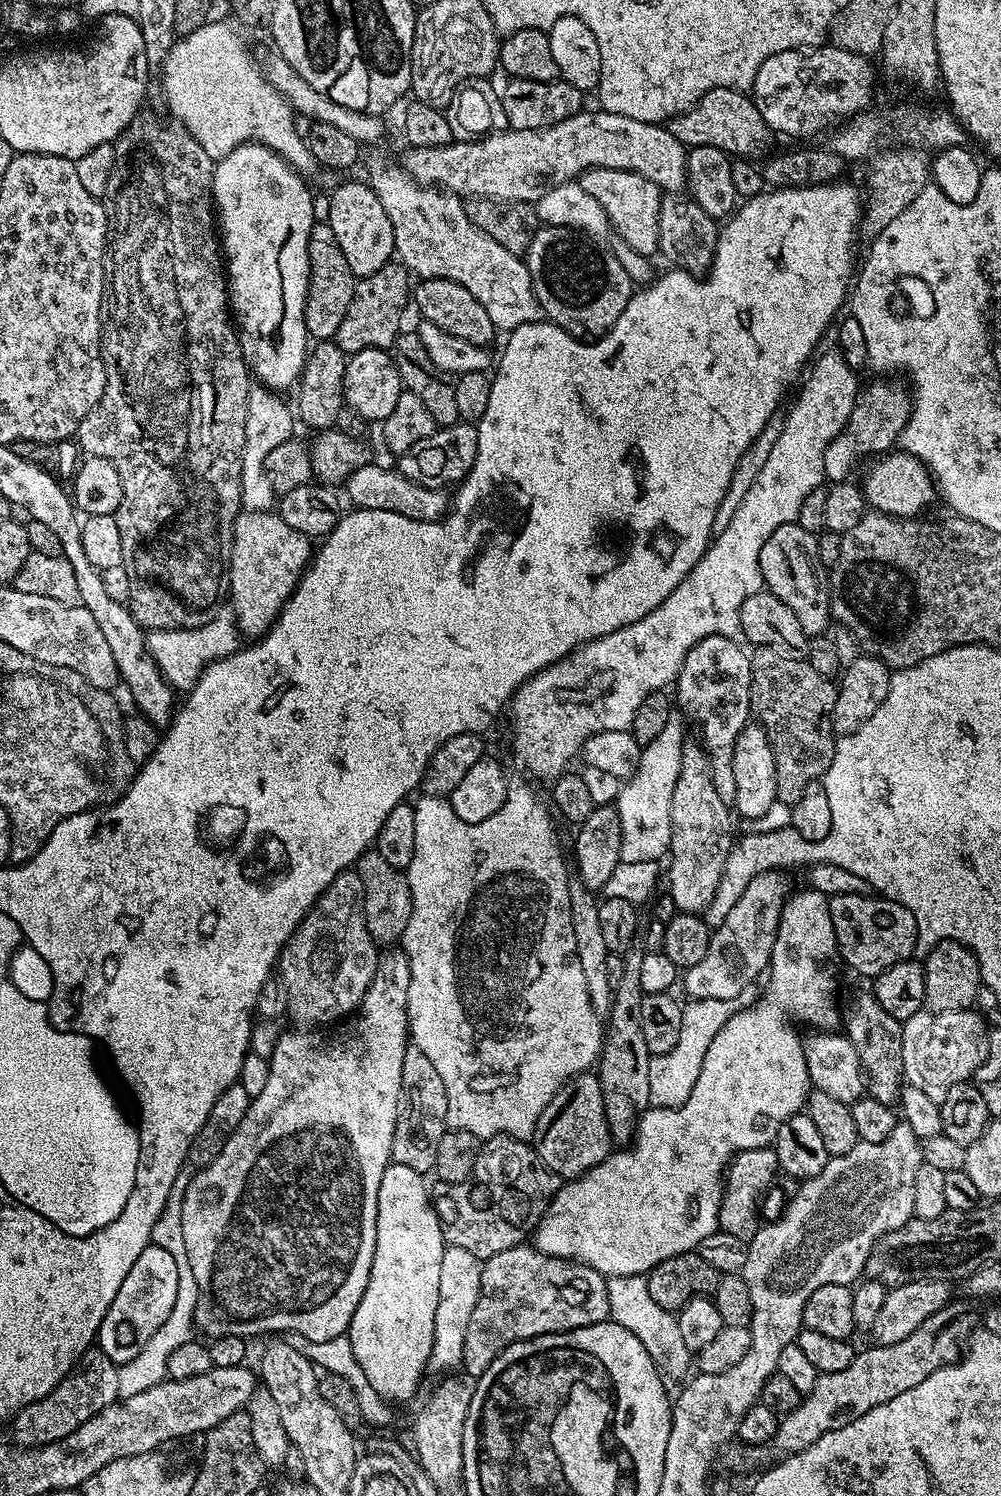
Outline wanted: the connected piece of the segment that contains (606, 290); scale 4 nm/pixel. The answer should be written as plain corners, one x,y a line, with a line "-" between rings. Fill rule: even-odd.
537,227
526,253
528,273
540,311
551,323
577,338
599,338
622,318
626,302
630,302
634,282
611,251
595,248
587,235
575,228

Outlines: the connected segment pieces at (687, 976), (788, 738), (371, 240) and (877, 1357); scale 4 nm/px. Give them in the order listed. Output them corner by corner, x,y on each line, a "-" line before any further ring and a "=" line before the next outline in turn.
780,870
763,872
742,890
742,898
734,902
730,914
713,931
710,938
710,950
698,966
690,966
683,973
682,988
692,1000
725,1000
741,998
744,991
763,977
772,962
772,951
776,941
776,931
782,918
784,903
790,895
788,880
=
756,648
751,657
751,715
766,730
770,738
770,750
774,750
774,774
778,774
776,799
781,805
791,806
798,802
798,798
802,798
802,794
806,794
806,786
817,783
823,777
834,758
837,737
832,730
832,711
837,685
829,677
818,674
818,670
814,670
807,659
799,656
787,656
773,648
=
352,180
349,184
338,185
328,200
326,223
330,230
334,230
334,238
338,238
338,246
342,246
342,255
356,277
374,274
374,270
382,270
382,266
386,266
393,259
396,250
394,230
371,184
359,184
358,181
=
947,1311
935,1312
930,1318
926,1318
926,1322
922,1322
922,1326
914,1330
914,1334
902,1338
902,1342
876,1344
865,1352
857,1351
856,1357
850,1362
850,1366
846,1366
846,1370
838,1370
834,1374
817,1375
814,1390
803,1393
799,1406
780,1416
780,1425
770,1441
771,1447
776,1447
781,1457
792,1456
795,1452
806,1450
806,1446
818,1442
818,1438
822,1438
827,1432
833,1432
862,1418
862,1414
874,1410
874,1406
882,1406
882,1402
890,1402
890,1398
898,1398
898,1394
906,1394
906,1390
914,1390
918,1382
922,1382
940,1368
955,1365
954,1362
959,1356
961,1359
962,1349
974,1325
968,1316
956,1316
948,1324
948,1315

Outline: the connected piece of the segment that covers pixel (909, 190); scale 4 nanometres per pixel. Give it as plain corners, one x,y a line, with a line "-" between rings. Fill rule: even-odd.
892,146
887,150
871,157
872,169
868,172
868,192
866,188
866,199
862,204
862,215
860,218
859,231
874,238
922,194
922,190
930,182
930,160
921,149
909,146

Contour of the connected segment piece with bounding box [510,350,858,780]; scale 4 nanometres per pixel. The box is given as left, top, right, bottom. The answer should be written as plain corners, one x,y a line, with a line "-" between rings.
838,350
831,351
821,351
811,361
799,385
800,393
798,388
795,393
796,401
793,402
788,417
783,417
778,442
774,442
774,447
766,457
766,463
758,473
754,486
746,490
746,498
742,498
742,506
738,506
734,518
730,518
730,526
715,533
703,558
694,566
694,570
690,570
688,577
672,591
670,598
666,598
666,602
662,602
658,610
650,610
646,618
638,618
638,622
630,622
630,626
622,626
622,630
614,630
614,634
606,634
602,638
586,642
580,648
575,648
566,658
528,677
516,689
516,694
510,701
514,726
514,756
524,769
536,776
554,780
571,765
570,760
579,755
586,738
602,730
631,729
638,706
651,692
675,685
676,675
682,670
686,654
694,645
702,642
702,638
740,636
742,602
746,602
750,594
764,588
760,555
762,546
766,546
766,538
770,538
770,534
774,534
778,526
797,523
798,509
802,507
806,494
825,483
823,455
827,444
847,426
851,410
854,409
858,393
857,369
849,366
846,358
842,358

